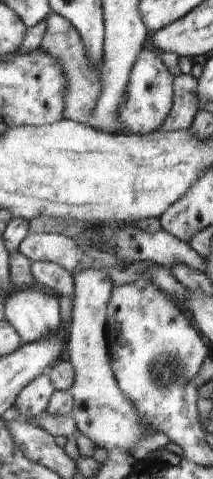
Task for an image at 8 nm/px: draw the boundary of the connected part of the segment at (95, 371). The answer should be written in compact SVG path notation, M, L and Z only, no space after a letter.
M84 270L77 274L74 273L72 276L74 279L72 323L70 323L68 341L66 342L68 359L70 359L75 371L75 380L69 389L73 399L73 408L70 415L75 419L77 429L80 433L91 439L97 447L103 447L106 450L121 449L129 453L130 448L144 434L154 431L148 430L143 425L138 414L135 412L135 407L118 387L110 365L105 323L107 320L107 305L111 296L113 283L102 270Z

